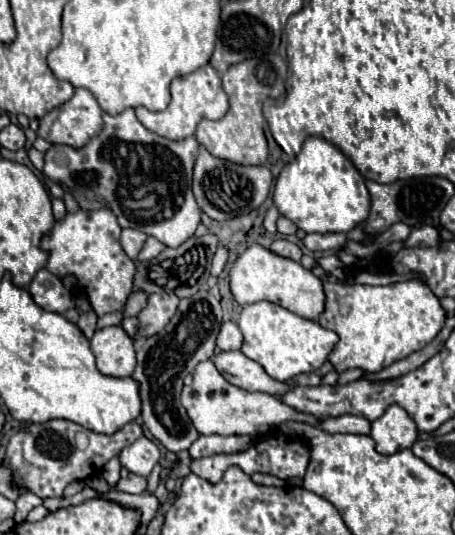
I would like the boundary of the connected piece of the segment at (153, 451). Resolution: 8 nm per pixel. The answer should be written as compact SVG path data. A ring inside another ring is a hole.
M142 436L140 440L136 440L134 444L126 446L120 452L120 464L138 476L148 476L152 468L158 464L158 458L160 458L158 446L146 436Z

